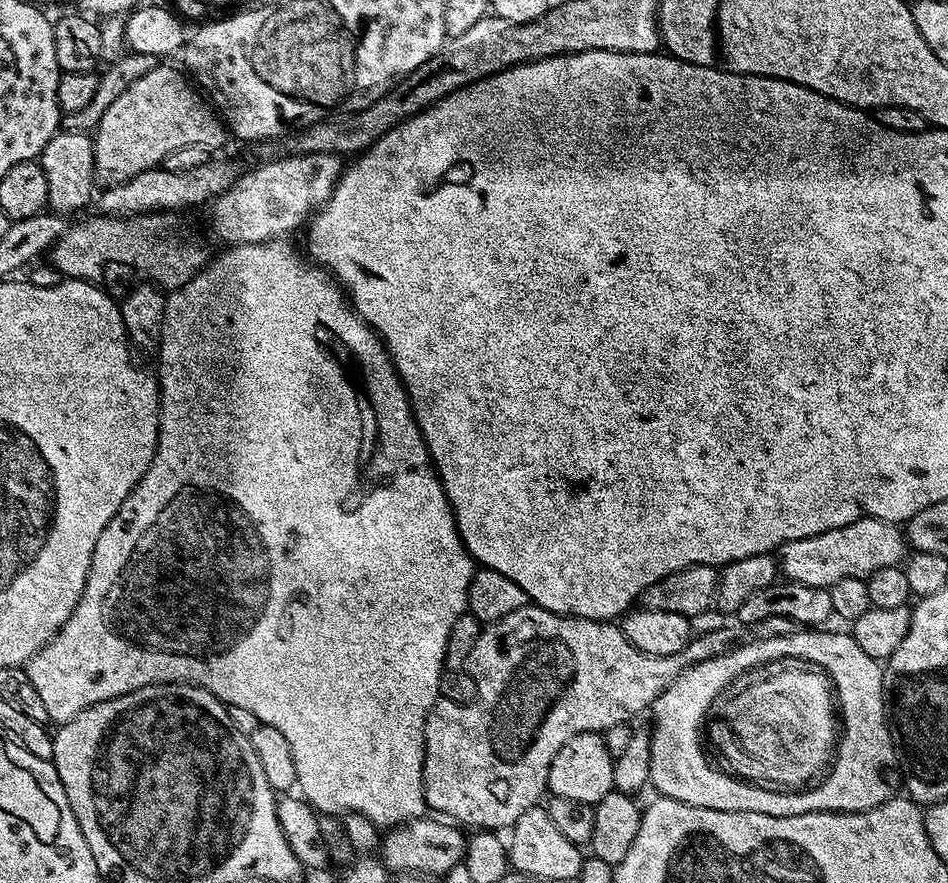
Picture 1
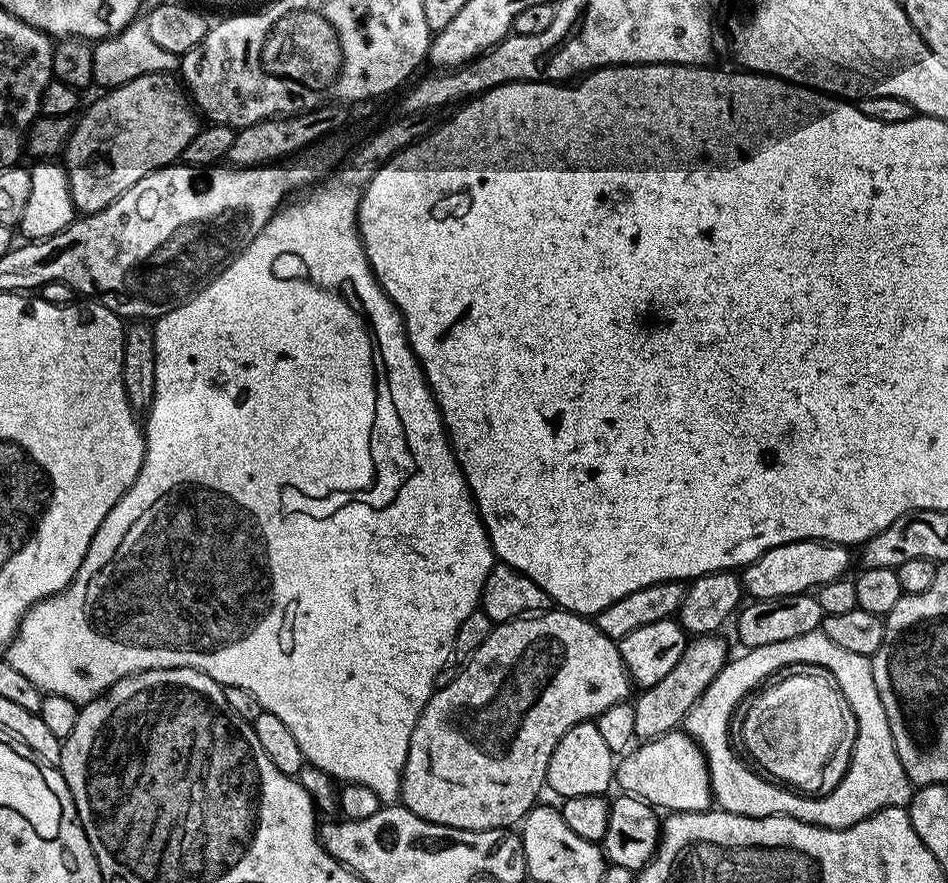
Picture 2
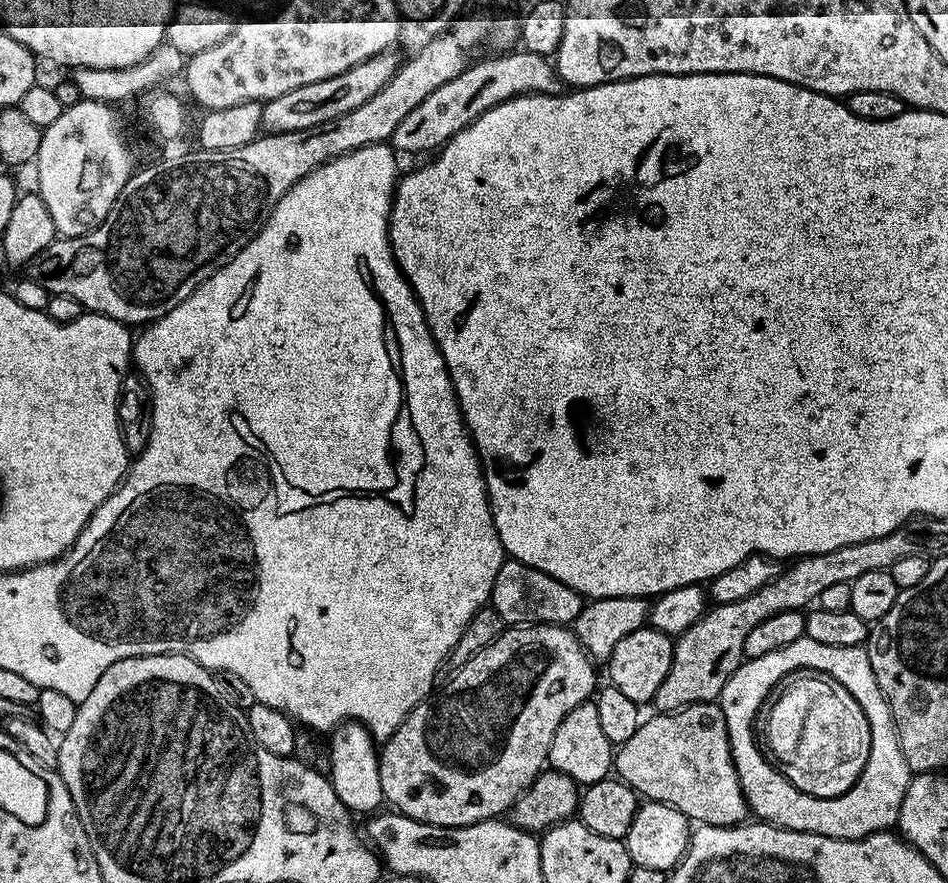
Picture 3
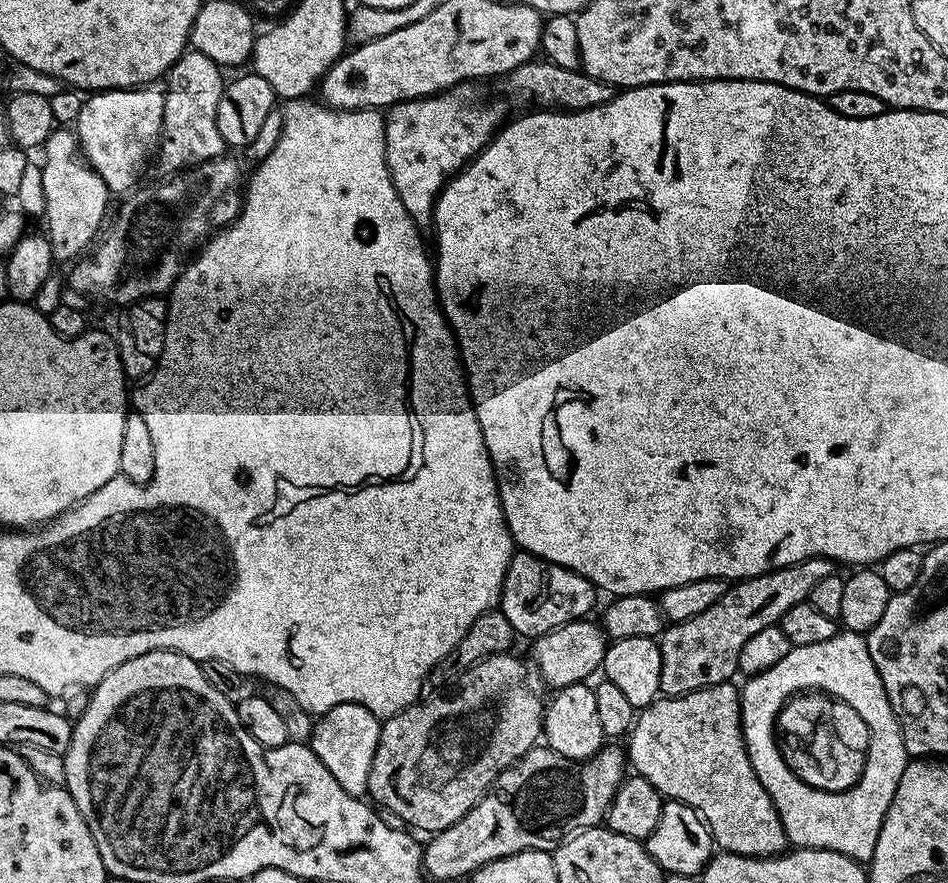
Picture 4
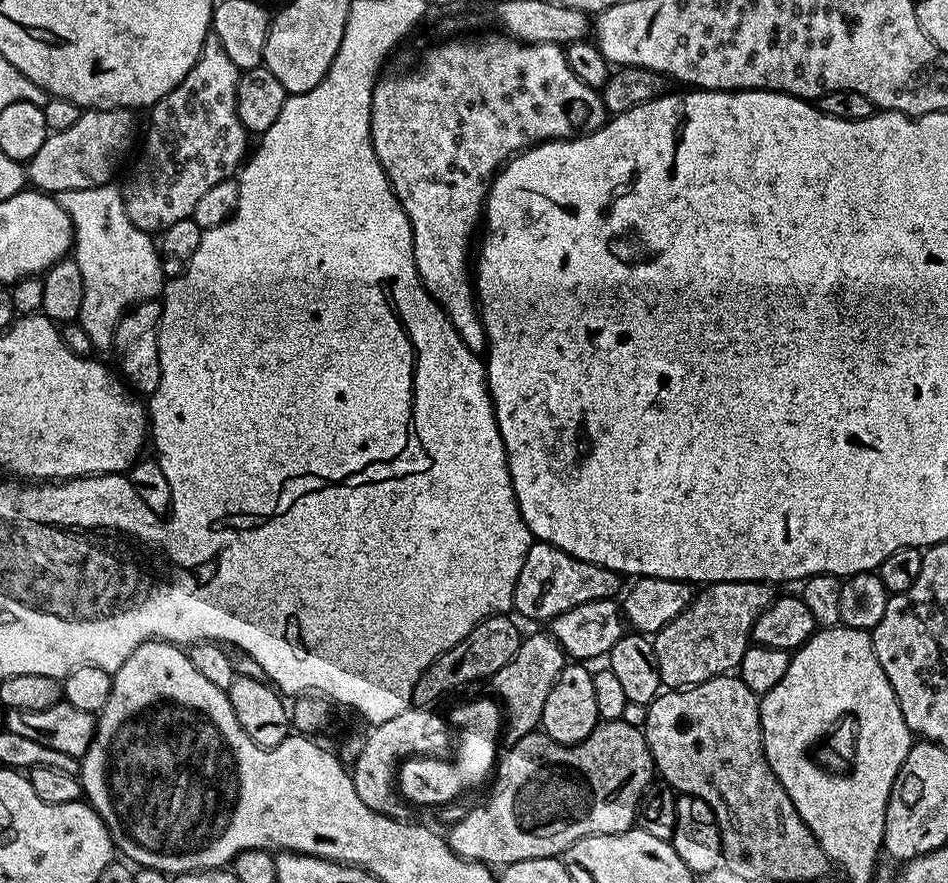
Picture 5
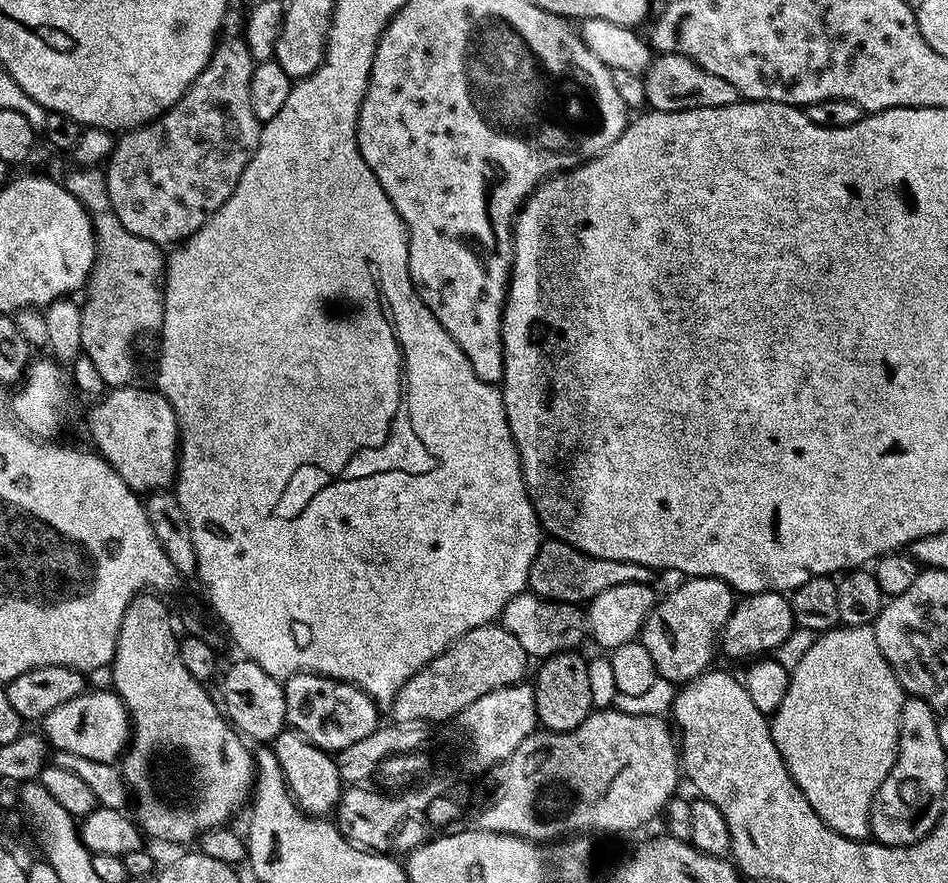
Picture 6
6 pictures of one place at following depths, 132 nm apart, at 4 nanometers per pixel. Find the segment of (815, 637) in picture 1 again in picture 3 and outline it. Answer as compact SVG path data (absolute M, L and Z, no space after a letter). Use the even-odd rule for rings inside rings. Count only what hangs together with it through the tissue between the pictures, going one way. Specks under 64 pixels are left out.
M805 635L798 638L798 642L790 642L790 646L782 646L782 650L770 650L770 654L762 654L762 658L745 659L738 666L738 670L730 674L726 686L722 686L718 703L726 718L732 763L736 765L740 789L751 815L757 821L774 824L777 828L822 834L826 838L839 840L861 840L875 832L886 832L897 827L910 773L896 733L894 714L878 686L878 678L874 678L867 647L826 646L823 642L814 642L814 638ZM801 670L811 670L842 682L842 686L846 686L846 690L854 694L858 706L862 706L866 714L866 722L870 722L872 727L870 758L854 786L850 786L850 790L846 790L841 796L822 798L800 792L787 775L769 759L761 741L760 744L756 741L756 732L752 729L760 707L762 712L773 693L789 677Z

